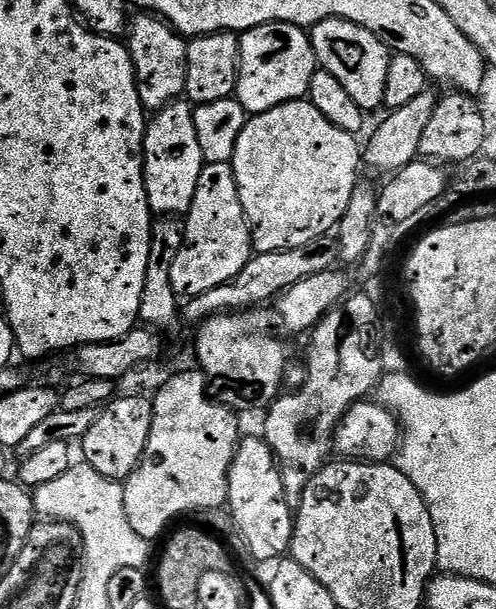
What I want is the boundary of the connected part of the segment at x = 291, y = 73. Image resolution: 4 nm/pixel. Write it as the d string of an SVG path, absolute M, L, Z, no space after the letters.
M275 21L269 25L259 25L257 29L246 29L243 33L239 34L240 38L240 78L236 84L236 92L234 94L235 100L242 103L242 107L249 115L255 115L257 113L265 113L270 111L274 107L279 105L285 105L287 101L299 101L307 98L308 88L310 87L310 79L314 79L318 68L318 62L316 60L316 52L312 46L311 36L305 30L301 29L298 25L291 25L290 23L282 23L281 21Z

